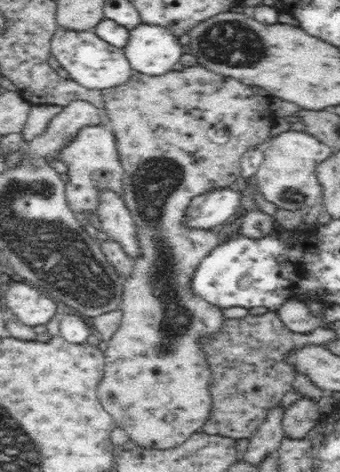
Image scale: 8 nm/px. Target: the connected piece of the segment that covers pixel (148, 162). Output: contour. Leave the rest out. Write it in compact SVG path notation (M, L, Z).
M201 65L191 68L184 68L181 72L170 71L160 76L148 76L141 72L134 71L127 83L116 85L102 91L106 106L104 113L110 118L110 129L116 134L119 141L119 153L122 156L123 167L125 168L122 194L124 202L128 202L128 207L132 213L137 234L137 256L133 257L133 268L130 276L125 276L123 284L123 305L121 306L123 323L108 341L107 351L104 351L105 365L103 375L96 387L96 392L100 396L100 402L108 410L108 414L116 420L120 429L126 431L136 447L142 449L154 449L161 451L171 451L173 448L182 447L192 435L202 433L202 428L212 416L212 394L210 393L210 382L212 382L212 369L210 356L206 346L210 340L216 339L224 326L226 318L222 307L218 304L208 302L204 297L195 292L194 277L199 274L200 266L207 256L222 244L222 234L208 228L196 228L190 225L187 220L187 208L191 200L198 195L231 186L235 180L240 180L241 176L241 154L246 148L262 145L266 146L269 140L270 126L272 126L272 112L268 112L268 92L264 88L248 88L246 84L223 74L212 72Z

